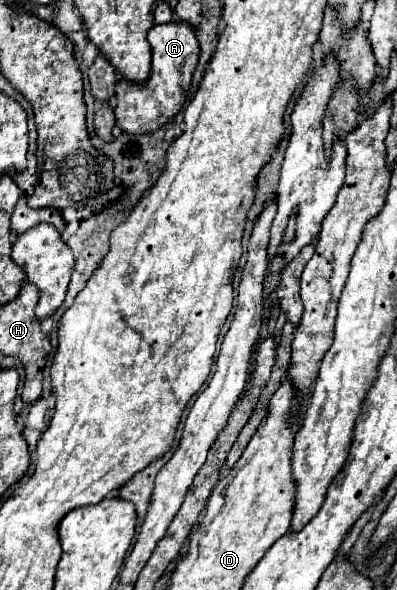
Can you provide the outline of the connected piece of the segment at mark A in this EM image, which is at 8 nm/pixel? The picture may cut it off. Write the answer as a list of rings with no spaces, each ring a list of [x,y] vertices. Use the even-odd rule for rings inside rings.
[[[188,22],[156,24],[148,32],[148,42],[152,46],[152,72],[148,84],[138,86],[124,80],[116,84],[116,124],[132,136],[156,132],[180,112],[200,56],[200,44]]]

